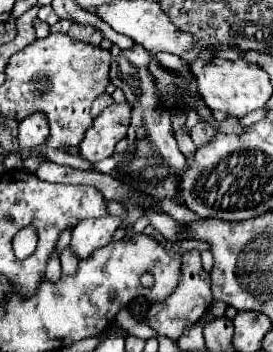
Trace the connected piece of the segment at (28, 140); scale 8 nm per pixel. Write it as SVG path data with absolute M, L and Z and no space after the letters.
M32 114L18 124L18 146L20 150L28 150L34 146L42 146L48 138L46 118L42 114Z

